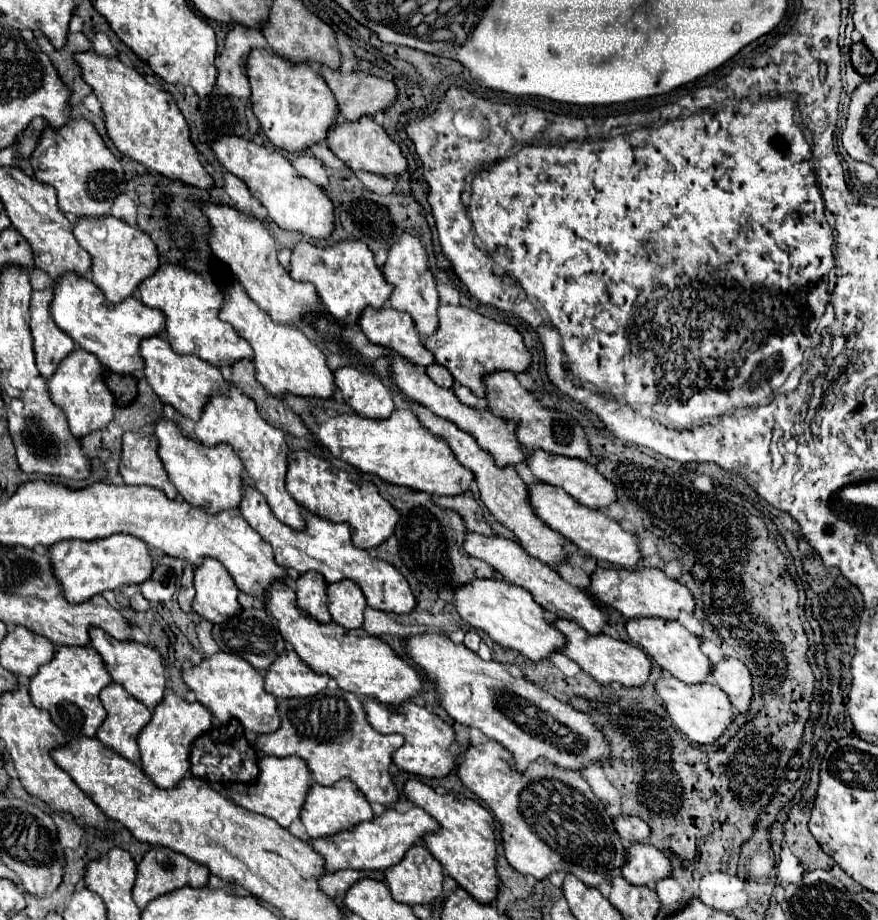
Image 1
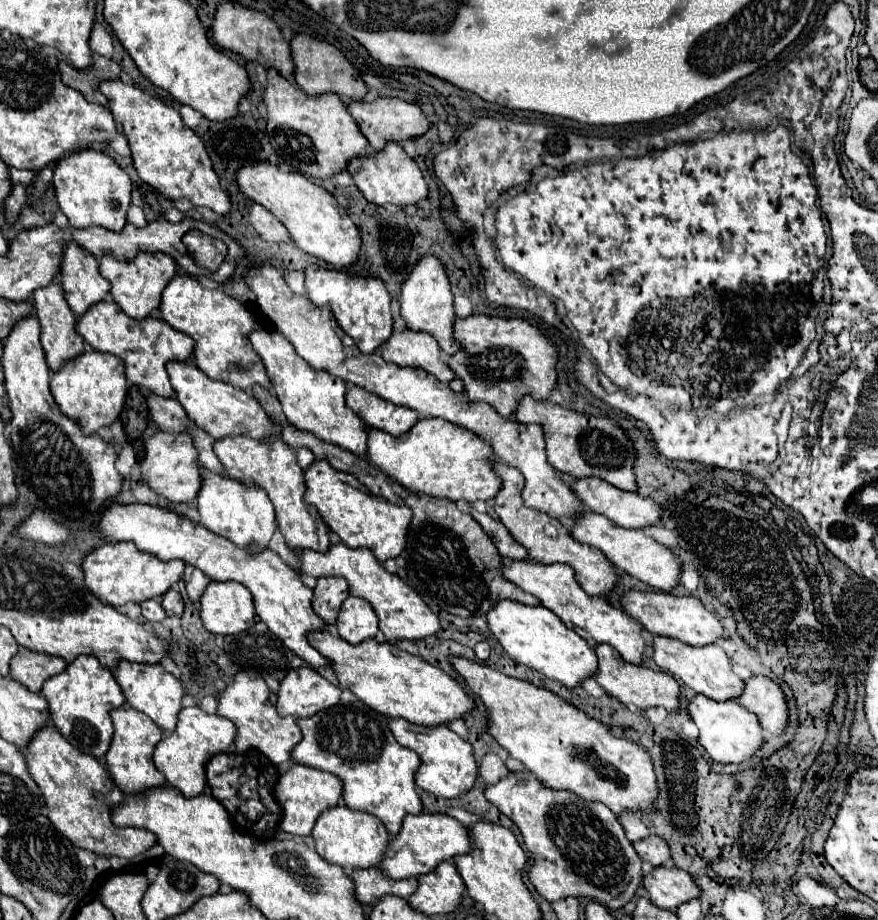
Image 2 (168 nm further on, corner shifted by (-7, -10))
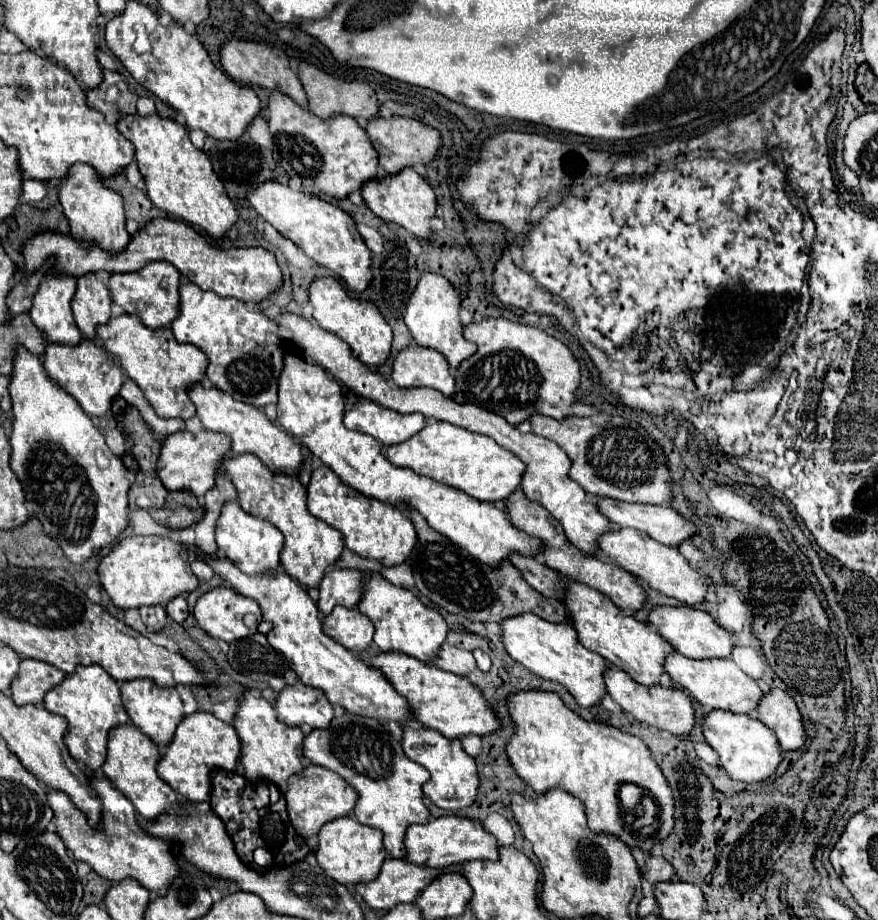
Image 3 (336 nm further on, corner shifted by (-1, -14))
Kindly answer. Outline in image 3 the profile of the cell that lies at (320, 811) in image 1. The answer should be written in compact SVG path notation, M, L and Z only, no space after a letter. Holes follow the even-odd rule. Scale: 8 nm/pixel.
M343 817L327 823L319 833L319 853L315 851L323 871L341 885L359 885L377 879L385 855L387 851L383 847L383 833L379 829L361 825L353 817Z

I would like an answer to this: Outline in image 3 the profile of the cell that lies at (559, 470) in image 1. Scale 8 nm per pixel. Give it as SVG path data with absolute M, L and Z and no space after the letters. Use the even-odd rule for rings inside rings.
M601 499L599 511L615 523L615 527L633 527L649 537L657 539L663 545L679 547L685 539L699 533L699 529L687 521L673 507L653 507L653 505L635 505L635 503L617 503L615 499Z

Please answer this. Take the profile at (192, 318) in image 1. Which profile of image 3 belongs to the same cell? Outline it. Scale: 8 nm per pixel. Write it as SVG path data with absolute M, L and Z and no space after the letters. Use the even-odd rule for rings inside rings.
M187 283L181 285L181 311L171 329L179 343L191 343L209 357L207 377L217 389L259 409L277 403L285 351L281 347L277 323L261 311L251 311L239 299L219 297L213 291L203 291L201 287Z

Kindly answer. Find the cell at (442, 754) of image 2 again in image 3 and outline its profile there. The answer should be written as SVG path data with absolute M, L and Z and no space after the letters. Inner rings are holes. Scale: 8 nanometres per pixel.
M403 727L403 751L411 761L423 765L431 773L431 779L423 785L423 791L425 797L429 797L437 807L457 811L475 803L479 789L479 771L475 759L463 751L459 739L447 739L433 729Z

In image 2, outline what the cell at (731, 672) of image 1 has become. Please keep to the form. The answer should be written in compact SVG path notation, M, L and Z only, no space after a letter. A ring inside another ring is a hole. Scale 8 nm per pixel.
M753 675L751 679L745 681L745 689L743 693L737 697L737 701L751 713L757 715L759 723L761 723L761 729L765 731L765 735L781 735L785 725L787 725L787 703L785 703L785 697L779 689L777 683L773 683L771 679L763 677L763 675Z

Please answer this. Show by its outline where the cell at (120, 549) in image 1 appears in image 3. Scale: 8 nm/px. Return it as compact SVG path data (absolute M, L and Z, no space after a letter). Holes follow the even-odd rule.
M125 537L99 563L99 577L111 601L121 609L143 605L165 605L181 593L191 593L199 587L199 579L189 567L189 547L169 537Z

